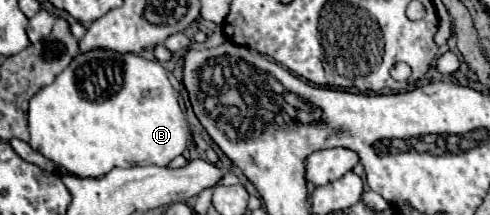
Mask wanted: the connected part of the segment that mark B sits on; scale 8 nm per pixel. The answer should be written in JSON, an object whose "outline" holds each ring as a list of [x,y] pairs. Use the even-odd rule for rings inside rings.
{"outline":[[[90,51],[72,59],[72,63],[62,71],[56,81],[44,87],[38,95],[30,99],[28,109],[30,141],[28,145],[52,159],[56,165],[66,167],[78,177],[100,179],[114,167],[134,167],[134,165],[158,165],[166,167],[174,157],[182,155],[188,147],[190,129],[184,113],[178,105],[176,93],[164,67],[158,61],[150,61],[142,55],[120,55],[112,51]],[[104,65],[116,65],[116,85],[106,83]]]}

